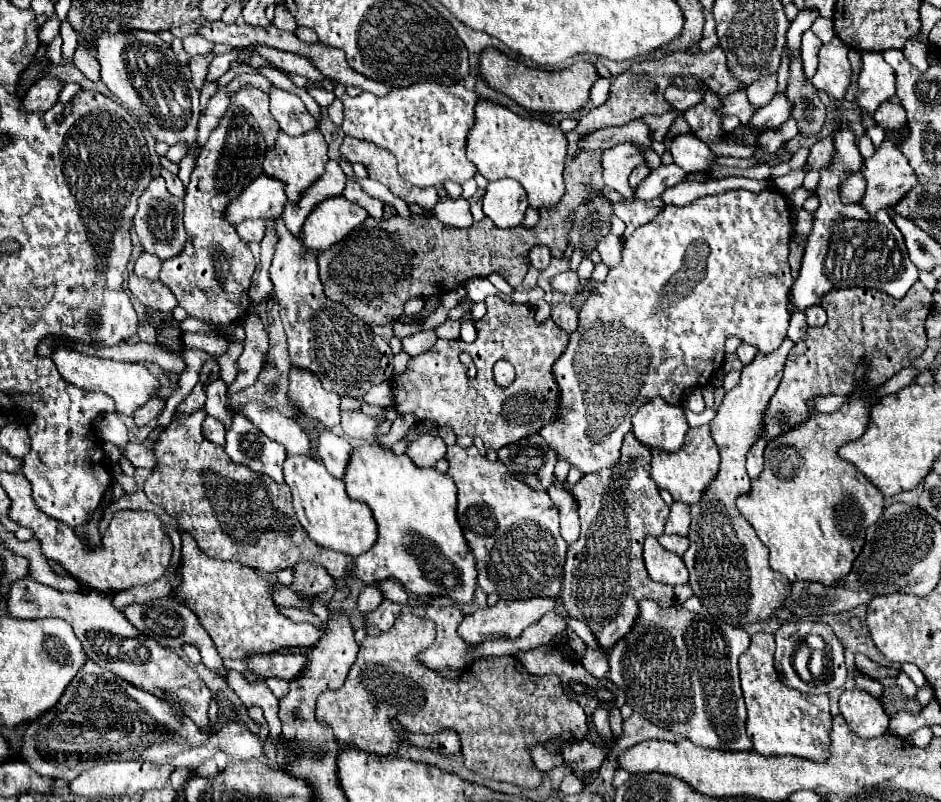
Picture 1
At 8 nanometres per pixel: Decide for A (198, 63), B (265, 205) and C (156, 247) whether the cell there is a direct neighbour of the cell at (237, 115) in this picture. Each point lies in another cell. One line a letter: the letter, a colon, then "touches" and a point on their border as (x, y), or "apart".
A: apart
B: touches (235, 199)
C: touches (185, 233)

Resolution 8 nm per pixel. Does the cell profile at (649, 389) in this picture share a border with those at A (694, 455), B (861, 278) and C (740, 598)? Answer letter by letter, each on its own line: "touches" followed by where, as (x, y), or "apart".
A: apart
B: touches (789, 297)
C: touches (772, 350)

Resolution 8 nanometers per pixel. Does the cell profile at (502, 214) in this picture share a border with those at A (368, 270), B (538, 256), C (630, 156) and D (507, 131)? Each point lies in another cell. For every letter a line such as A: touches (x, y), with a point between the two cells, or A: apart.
A: touches (500, 226)
B: apart
C: apart
D: touches (517, 182)

